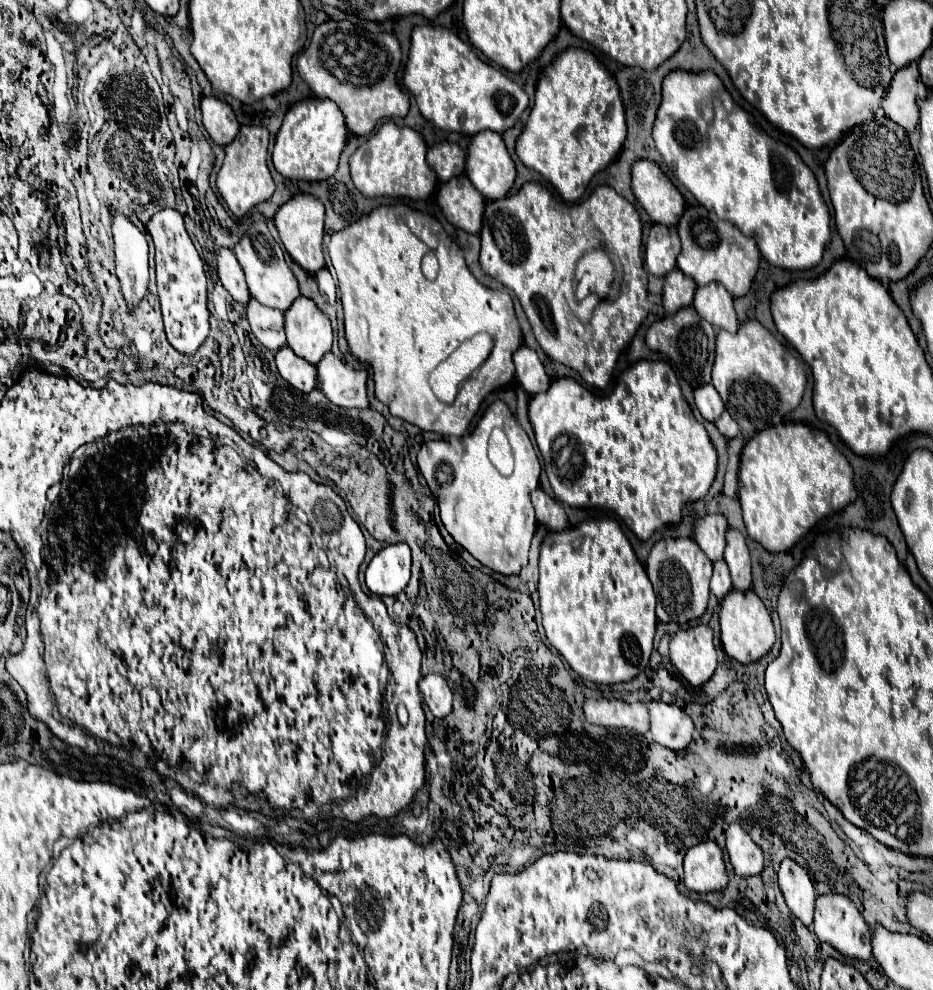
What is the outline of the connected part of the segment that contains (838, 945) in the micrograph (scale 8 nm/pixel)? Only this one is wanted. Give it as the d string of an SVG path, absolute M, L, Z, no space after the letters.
M818 896L816 900L816 910L814 910L814 922L812 922L812 932L820 938L820 942L826 942L834 946L840 954L848 958L858 958L858 960L870 960L872 958L872 944L870 944L870 926L864 922L862 914L854 906L854 902L848 896Z

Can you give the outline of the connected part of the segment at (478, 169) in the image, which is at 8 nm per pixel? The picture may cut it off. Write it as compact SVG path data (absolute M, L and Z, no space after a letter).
M478 132L472 136L466 158L466 176L486 200L498 200L514 184L516 168L498 132Z

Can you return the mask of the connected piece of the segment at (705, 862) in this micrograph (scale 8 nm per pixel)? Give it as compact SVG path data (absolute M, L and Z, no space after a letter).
M700 842L684 856L684 884L692 892L724 890L728 872L724 854L716 842Z

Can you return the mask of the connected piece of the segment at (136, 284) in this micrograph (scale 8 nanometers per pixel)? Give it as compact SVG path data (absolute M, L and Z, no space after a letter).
M110 208L114 236L114 262L122 294L130 308L140 302L148 288L148 244L138 226L124 214Z

